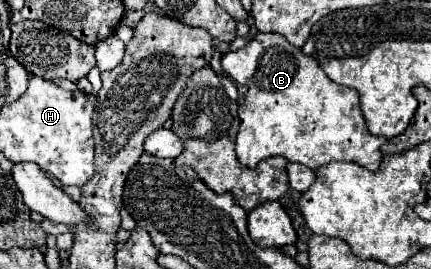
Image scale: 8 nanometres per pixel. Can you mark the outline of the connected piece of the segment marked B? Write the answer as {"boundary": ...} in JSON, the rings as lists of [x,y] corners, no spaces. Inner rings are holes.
{"boundary":[[[258,32],[246,48],[228,52],[222,58],[222,70],[234,82],[244,84],[248,88],[244,102],[238,106],[240,128],[236,136],[236,156],[244,166],[256,168],[256,164],[262,158],[284,156],[288,162],[298,162],[312,170],[334,160],[354,162],[368,170],[380,168],[380,156],[382,156],[380,146],[386,142],[386,138],[376,138],[374,134],[368,132],[356,90],[332,82],[320,70],[318,62],[312,56],[306,56],[300,48],[292,46],[286,38],[280,38],[278,34]]]}

